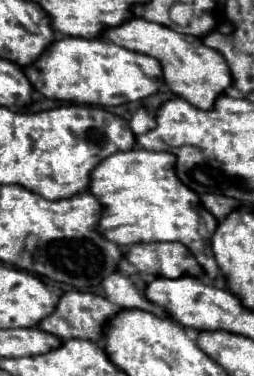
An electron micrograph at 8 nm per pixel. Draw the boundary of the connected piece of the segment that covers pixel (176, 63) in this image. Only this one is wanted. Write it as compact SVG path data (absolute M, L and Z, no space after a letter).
M132 19L120 27L106 29L104 37L112 43L126 47L130 51L138 51L150 57L156 57L164 69L164 79L168 87L182 99L190 101L198 109L214 109L214 101L232 85L232 73L222 53L210 49L202 43L200 37L176 33L164 25L150 23L144 19Z

